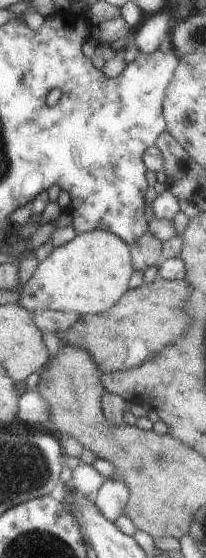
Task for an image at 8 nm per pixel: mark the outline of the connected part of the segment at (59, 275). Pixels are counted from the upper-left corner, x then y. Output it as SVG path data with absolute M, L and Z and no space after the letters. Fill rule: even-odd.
M86 231L52 249L38 262L32 277L22 286L17 305L29 313L44 309L79 316L100 314L128 291L133 271L128 244L106 231Z

